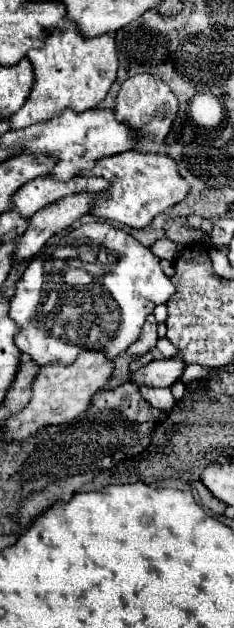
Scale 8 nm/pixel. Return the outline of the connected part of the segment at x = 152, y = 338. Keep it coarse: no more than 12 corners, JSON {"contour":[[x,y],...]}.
{"contour":[[150,314],[140,338],[128,346],[130,356],[144,356],[156,346],[156,320]]}

